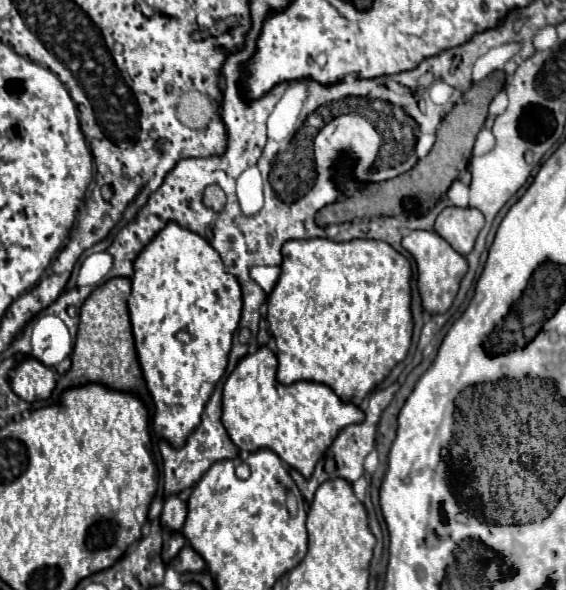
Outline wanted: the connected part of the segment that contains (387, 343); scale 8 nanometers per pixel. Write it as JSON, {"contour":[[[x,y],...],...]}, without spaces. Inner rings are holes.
{"contour":[[[292,239],[286,241],[282,247],[282,263],[280,263],[280,277],[276,287],[268,297],[268,313],[266,321],[272,331],[276,343],[276,357],[278,357],[278,375],[276,379],[282,385],[290,385],[294,381],[316,381],[328,385],[344,403],[360,405],[362,399],[384,379],[388,373],[406,357],[412,341],[412,317],[410,317],[410,263],[398,251],[390,249],[384,241],[370,241],[370,239],[352,239],[352,241],[332,241],[332,239]]]}

